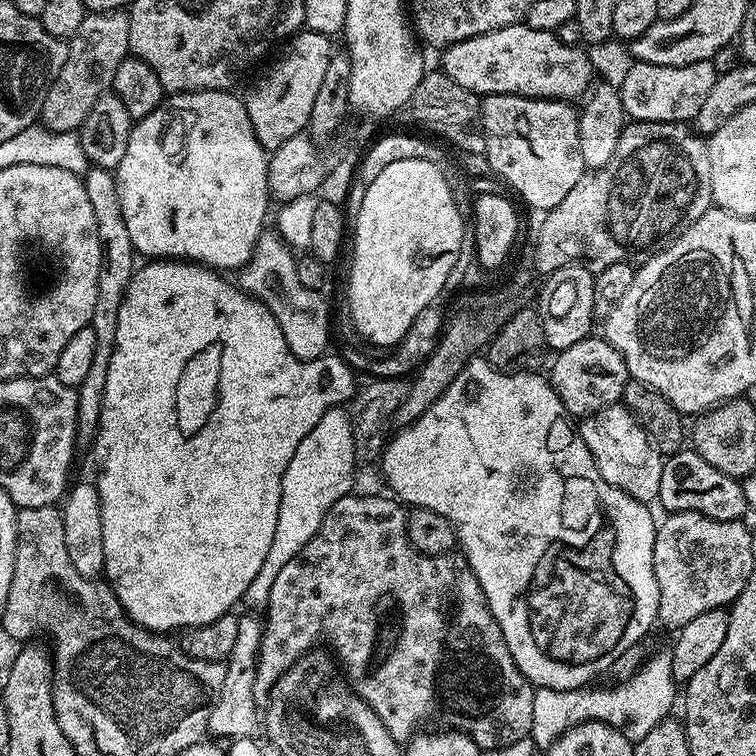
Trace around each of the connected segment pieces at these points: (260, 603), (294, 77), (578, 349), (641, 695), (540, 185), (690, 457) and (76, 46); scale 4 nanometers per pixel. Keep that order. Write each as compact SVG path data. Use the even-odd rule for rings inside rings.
M343 407L331 408L298 442L298 450L294 450L294 458L290 458L290 466L286 466L286 474L282 474L282 498L278 502L278 530L274 530L274 542L270 542L270 551L266 554L266 562L262 562L262 570L250 582L243 598L249 609L264 610L268 607L270 590L274 590L274 578L282 571L282 566L318 534L318 526L322 526L322 518L338 502L338 498L349 495L353 491L352 479L356 476L356 451L354 450L354 434L352 433L352 417Z
M297 32L287 41L288 53L248 93L243 93L246 114L250 114L250 126L254 126L254 134L264 149L278 148L307 129L314 97L322 87L326 65L334 51L332 43L329 37L317 32Z
M589 334L586 339L574 342L574 346L559 349L555 356L550 379L569 417L593 416L598 410L615 405L623 397L624 387L630 379L628 367L622 354L618 354L608 340Z
M664 652L652 657L641 665L632 677L627 677L620 686L592 689L581 686L574 690L550 690L549 687L535 687L531 730L529 737L539 749L545 749L576 724L588 720L602 721L612 728L620 730L628 740L641 740L654 728L671 715L671 708L678 700L678 684L672 676L672 653Z
M486 96L480 105L480 124L486 138L484 155L495 175L501 176L530 207L547 210L558 206L558 202L562 202L562 198L566 198L584 177L586 165L578 146L578 112L571 103L538 100L535 96Z
M681 450L665 459L658 504L661 504L665 508L663 511L668 514L697 512L706 518L714 518L715 520L740 520L743 517L743 512L749 511L743 483L732 476L722 474L722 470L717 470L715 466L710 466L710 462L706 462L706 458L699 456L695 450Z
M127 11L88 12L82 18L82 26L78 26L71 40L67 41L66 62L62 62L62 70L58 70L58 78L54 78L50 94L46 94L46 102L42 102L39 123L52 132L76 132L82 122L86 122L86 114L90 114L94 102L98 102L98 98L102 98L111 89L114 74L118 74L118 66L122 66L124 59L130 55L129 42L130 22Z

